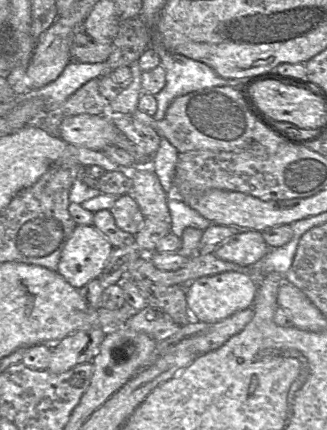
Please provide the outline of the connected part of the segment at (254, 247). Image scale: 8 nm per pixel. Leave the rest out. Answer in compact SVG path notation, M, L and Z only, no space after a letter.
M238 230L214 252L221 260L245 267L252 267L270 251L262 233L254 230Z

